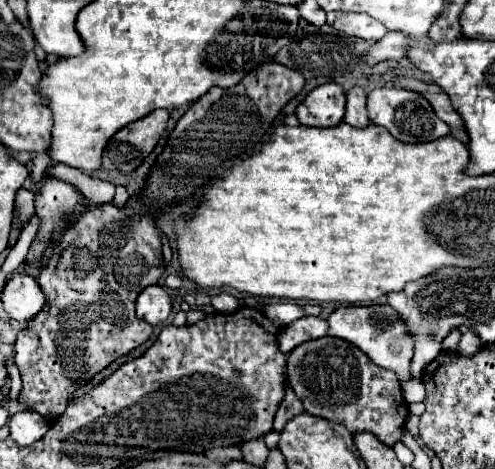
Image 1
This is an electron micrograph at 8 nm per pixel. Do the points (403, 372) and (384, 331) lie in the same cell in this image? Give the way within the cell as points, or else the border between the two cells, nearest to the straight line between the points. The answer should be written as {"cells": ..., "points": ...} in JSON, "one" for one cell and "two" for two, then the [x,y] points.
{"cells":"one","points":[[385,353]]}

